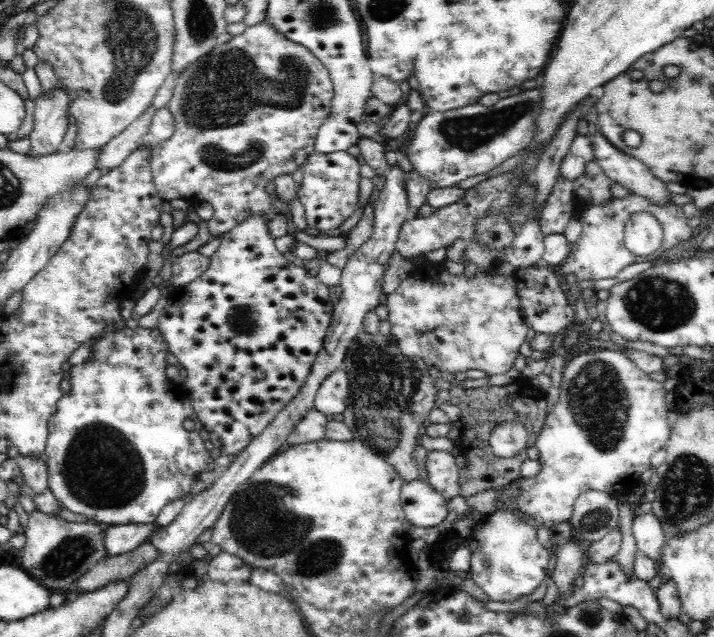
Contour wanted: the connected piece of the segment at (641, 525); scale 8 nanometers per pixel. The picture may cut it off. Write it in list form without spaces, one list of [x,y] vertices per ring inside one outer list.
[[[651,511],[648,514],[640,512],[636,514],[633,521],[632,532],[636,539],[637,549],[648,556],[648,559],[656,562],[661,561],[661,547],[664,543],[664,532],[660,520]]]

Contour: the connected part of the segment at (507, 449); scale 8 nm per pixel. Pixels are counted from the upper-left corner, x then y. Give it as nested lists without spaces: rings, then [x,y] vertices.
[[[502,422],[490,432],[488,442],[495,455],[510,458],[526,446],[527,430],[518,422]]]

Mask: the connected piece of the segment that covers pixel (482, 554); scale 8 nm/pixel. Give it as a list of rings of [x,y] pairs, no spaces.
[[[504,505],[497,511],[483,513],[483,517],[474,523],[468,537],[468,547],[471,554],[469,572],[472,573],[472,580],[484,590],[490,600],[510,602],[517,598],[532,594],[546,576],[550,554],[539,541],[536,534],[537,528],[523,517],[518,510],[509,505]]]

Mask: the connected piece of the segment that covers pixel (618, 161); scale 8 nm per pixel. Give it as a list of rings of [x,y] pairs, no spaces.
[[[600,131],[594,134],[591,146],[594,160],[612,182],[656,205],[672,203],[666,183],[652,175],[641,161],[618,150]]]

